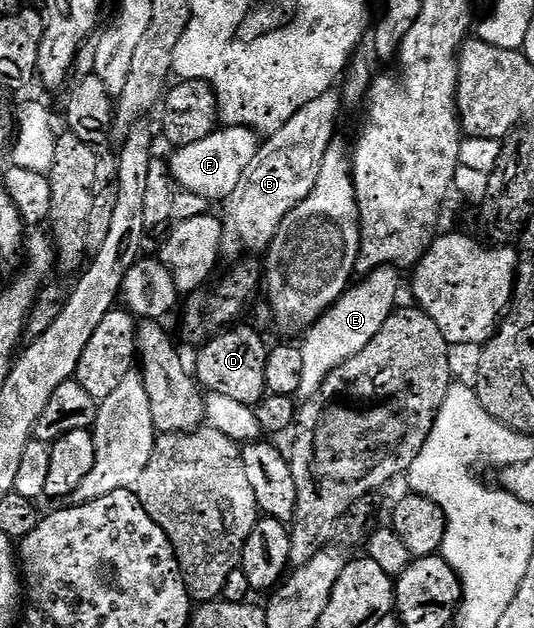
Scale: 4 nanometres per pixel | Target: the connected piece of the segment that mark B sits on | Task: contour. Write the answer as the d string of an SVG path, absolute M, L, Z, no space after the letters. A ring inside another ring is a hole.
M331 90L320 94L320 98L312 98L312 102L296 110L280 130L265 137L256 158L252 158L252 166L244 170L244 178L240 178L236 190L232 190L224 202L226 213L220 216L223 257L242 258L247 254L265 253L272 238L276 238L276 230L280 230L280 222L284 222L286 215L316 186L324 154L335 139L338 110L344 105L343 97L336 93Z

